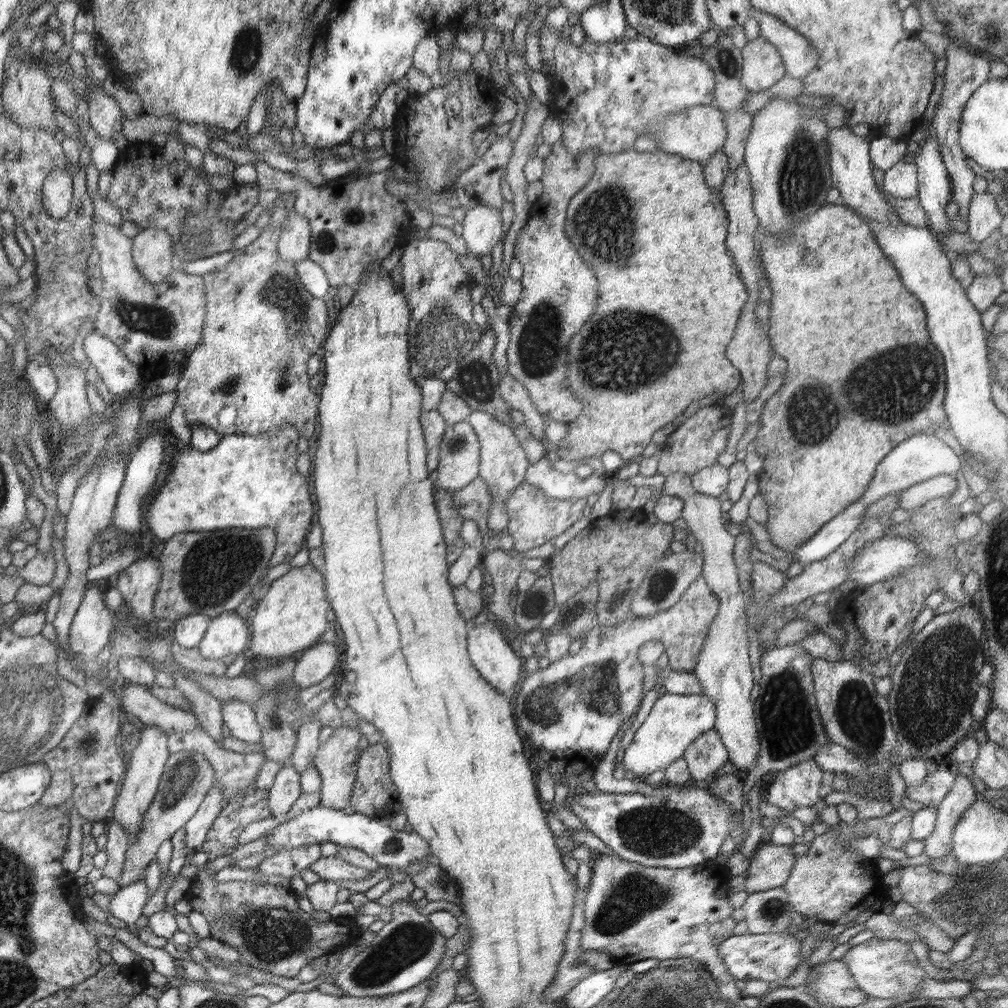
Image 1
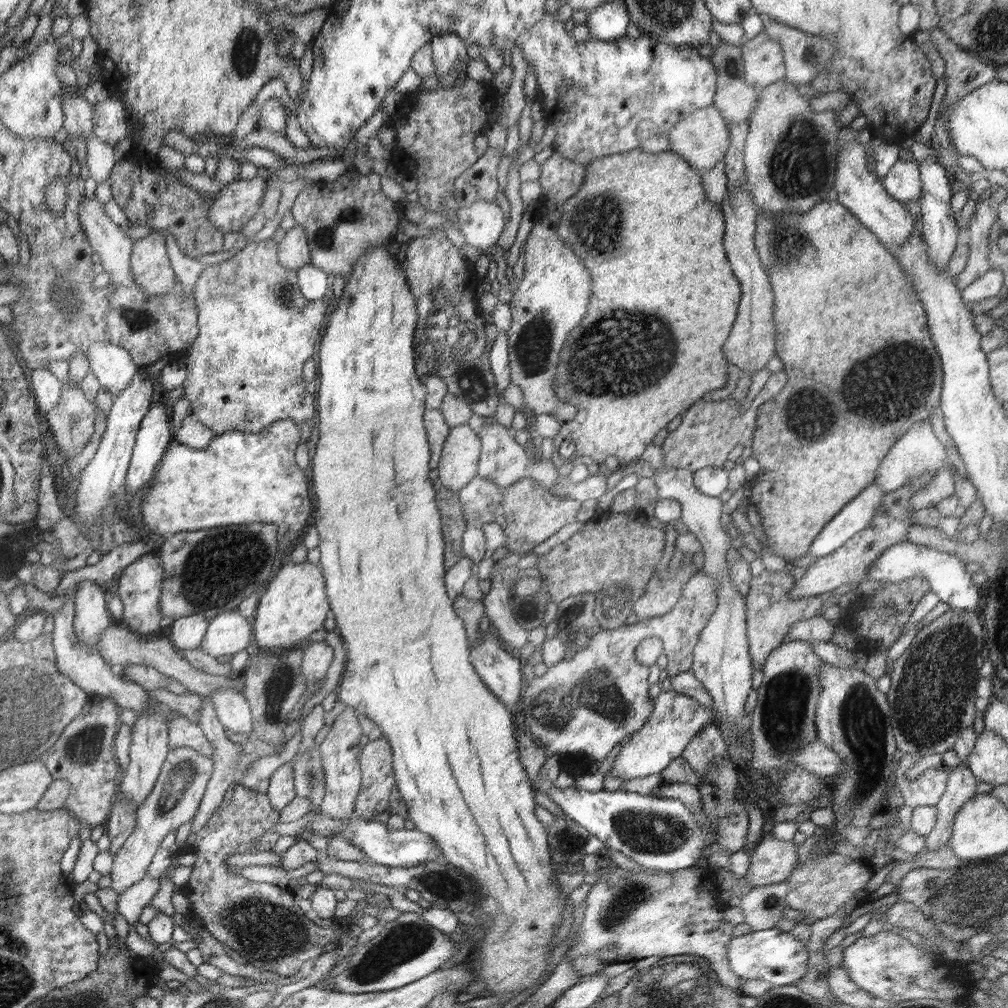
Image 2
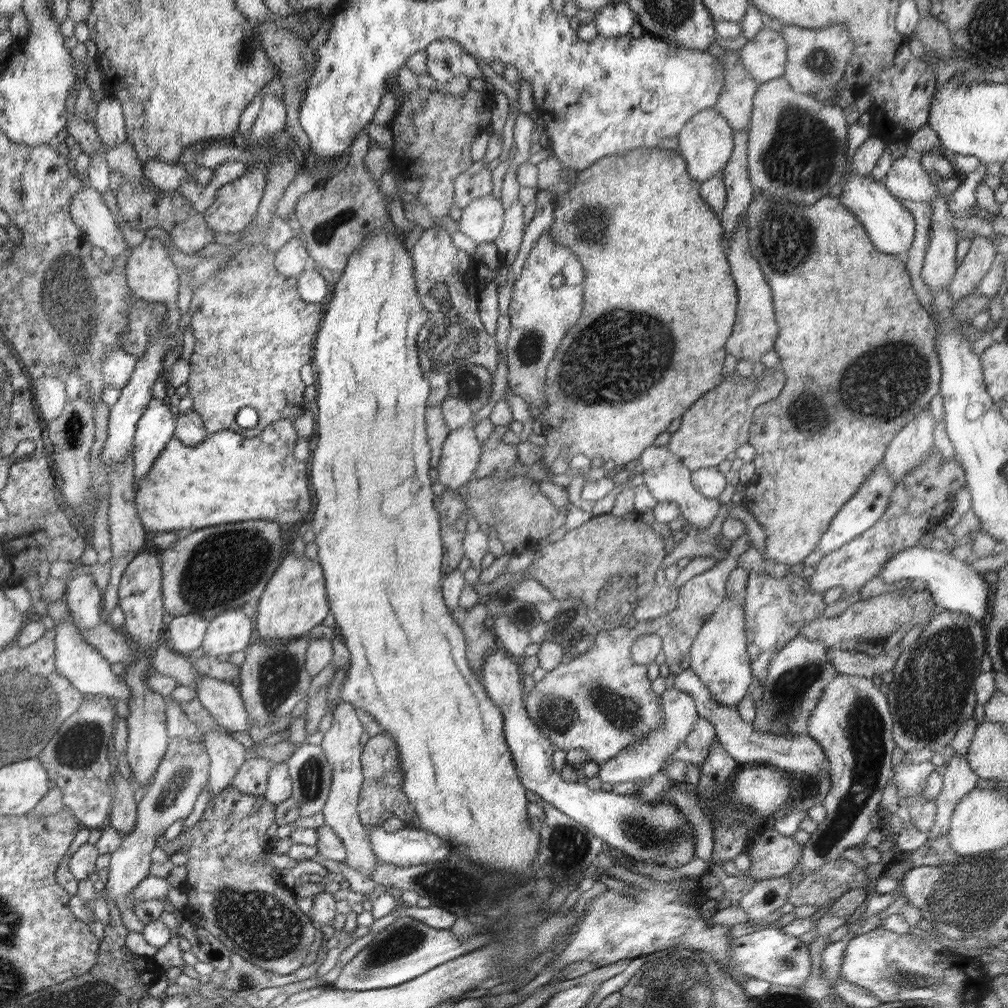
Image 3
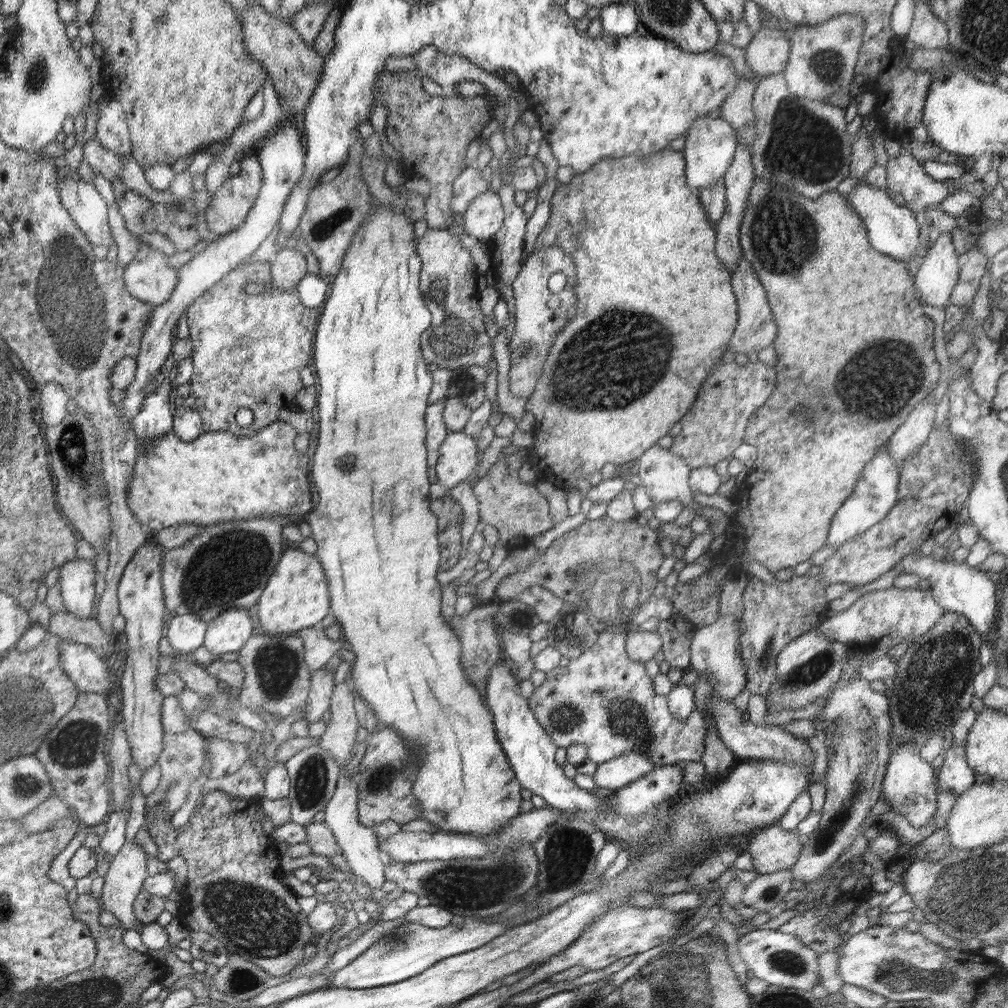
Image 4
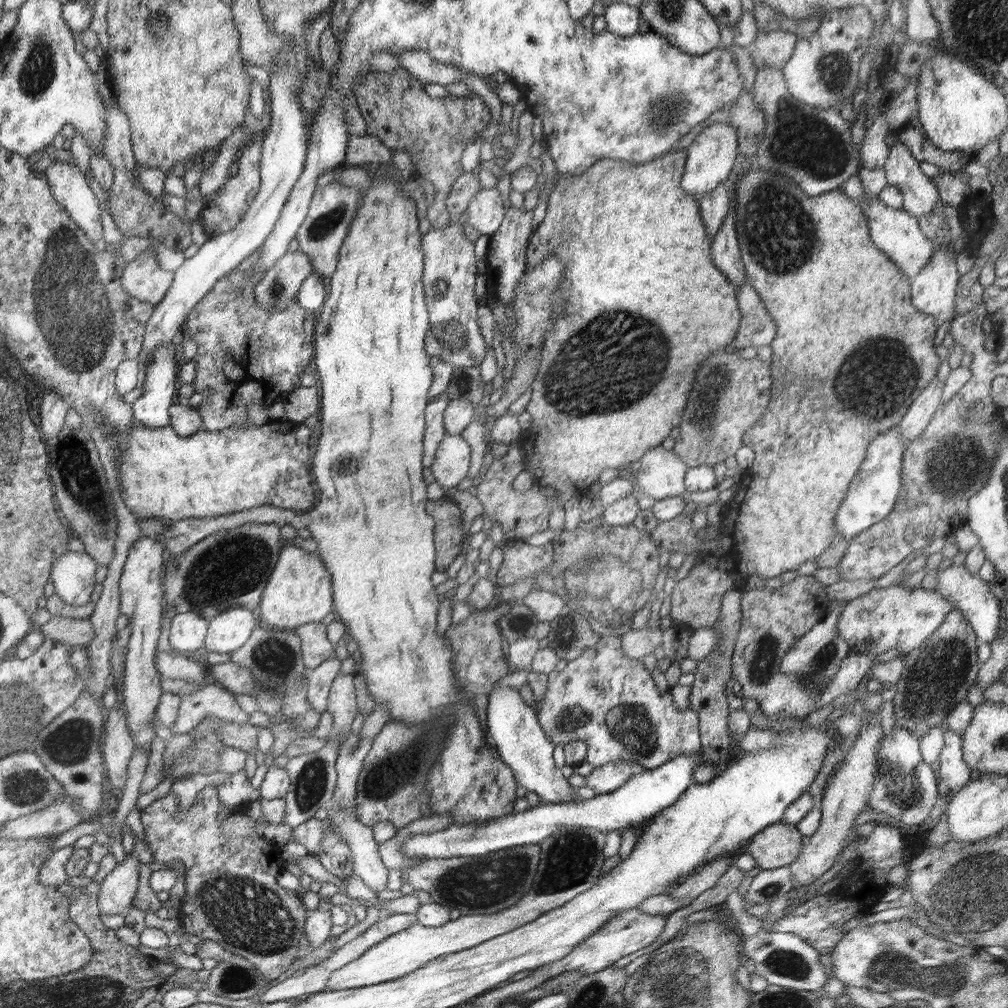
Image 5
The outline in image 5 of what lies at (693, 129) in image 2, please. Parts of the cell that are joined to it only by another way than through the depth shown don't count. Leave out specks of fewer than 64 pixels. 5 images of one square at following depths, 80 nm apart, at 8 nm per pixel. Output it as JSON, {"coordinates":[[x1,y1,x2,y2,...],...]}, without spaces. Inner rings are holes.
{"coordinates":[[714,123,706,126,694,141,685,148,686,162,684,174,681,178,681,187,692,197,700,198,706,193,714,191,714,188,726,184,732,167,739,153,737,152,737,132,728,123]]}

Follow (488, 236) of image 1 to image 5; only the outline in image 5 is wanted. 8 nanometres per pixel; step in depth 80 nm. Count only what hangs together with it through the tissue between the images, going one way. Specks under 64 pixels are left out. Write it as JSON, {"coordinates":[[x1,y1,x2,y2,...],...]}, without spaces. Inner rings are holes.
{"coordinates":[[496,186,490,190,482,189,474,196,466,212,469,216,467,222,480,235,491,236,499,229,506,213,504,198]]}

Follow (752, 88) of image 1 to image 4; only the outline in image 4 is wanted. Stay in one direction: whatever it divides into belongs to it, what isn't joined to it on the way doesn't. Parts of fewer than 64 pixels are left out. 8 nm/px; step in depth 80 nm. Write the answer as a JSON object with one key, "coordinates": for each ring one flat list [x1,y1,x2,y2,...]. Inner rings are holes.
{"coordinates":[[762,27,746,47,746,64,756,77,782,73,790,55,787,31]]}

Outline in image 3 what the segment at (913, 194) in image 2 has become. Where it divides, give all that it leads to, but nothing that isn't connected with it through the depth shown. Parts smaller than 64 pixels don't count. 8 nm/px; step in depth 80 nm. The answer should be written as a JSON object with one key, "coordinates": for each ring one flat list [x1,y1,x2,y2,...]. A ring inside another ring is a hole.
{"coordinates":[[904,156,892,162,883,183,896,199,932,203,938,197,948,198,952,195,962,180,963,176,957,175,937,185,932,182,918,158]]}

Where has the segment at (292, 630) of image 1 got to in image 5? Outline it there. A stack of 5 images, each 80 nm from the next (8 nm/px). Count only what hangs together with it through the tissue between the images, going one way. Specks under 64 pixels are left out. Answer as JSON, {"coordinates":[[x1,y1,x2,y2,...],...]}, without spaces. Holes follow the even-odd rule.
{"coordinates":[[294,545,284,546,259,606,262,623,279,629,297,629,308,623,320,623,334,608,332,591,333,578,320,555,310,554]]}

